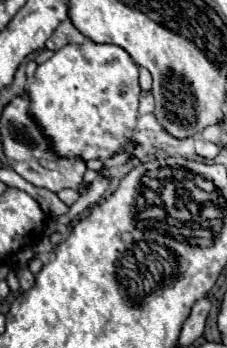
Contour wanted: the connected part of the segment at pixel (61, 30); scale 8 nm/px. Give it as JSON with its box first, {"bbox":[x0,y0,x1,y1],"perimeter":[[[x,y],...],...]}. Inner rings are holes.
{"bbox":[46,19,86,51],"perimeter":[[[66,19],[66,21],[62,21],[60,27],[52,33],[52,37],[46,41],[46,49],[58,51],[58,49],[62,49],[62,47],[68,45],[68,43],[84,43],[84,41],[86,41],[86,37],[70,23],[70,19]]]}

